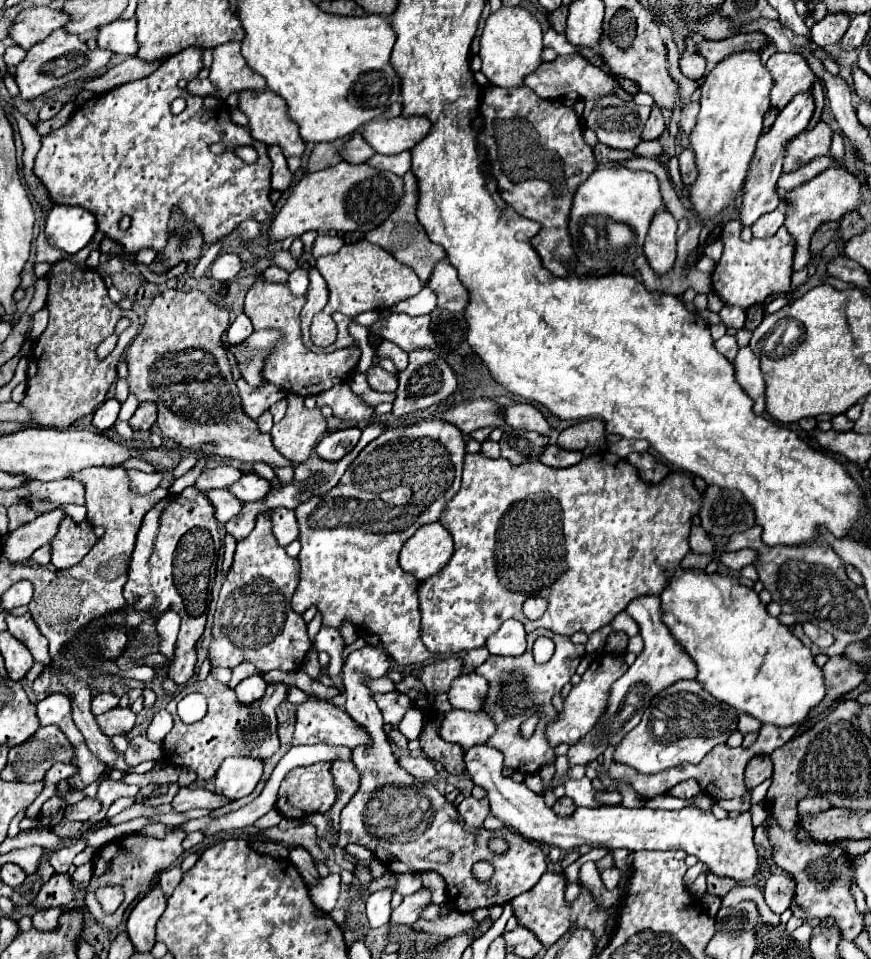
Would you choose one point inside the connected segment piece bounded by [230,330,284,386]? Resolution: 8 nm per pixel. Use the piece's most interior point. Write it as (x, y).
(250, 355)

